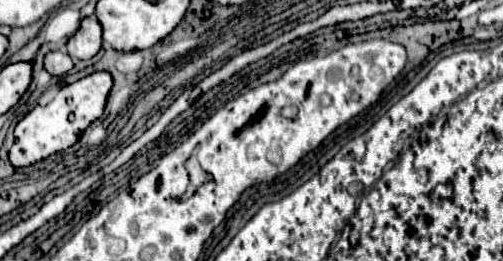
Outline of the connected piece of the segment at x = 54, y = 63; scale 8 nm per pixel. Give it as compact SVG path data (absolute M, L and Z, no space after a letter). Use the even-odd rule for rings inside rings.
M49 52L45 56L45 70L51 74L51 76L65 76L69 70L73 68L73 60L69 54L63 54L63 52Z

